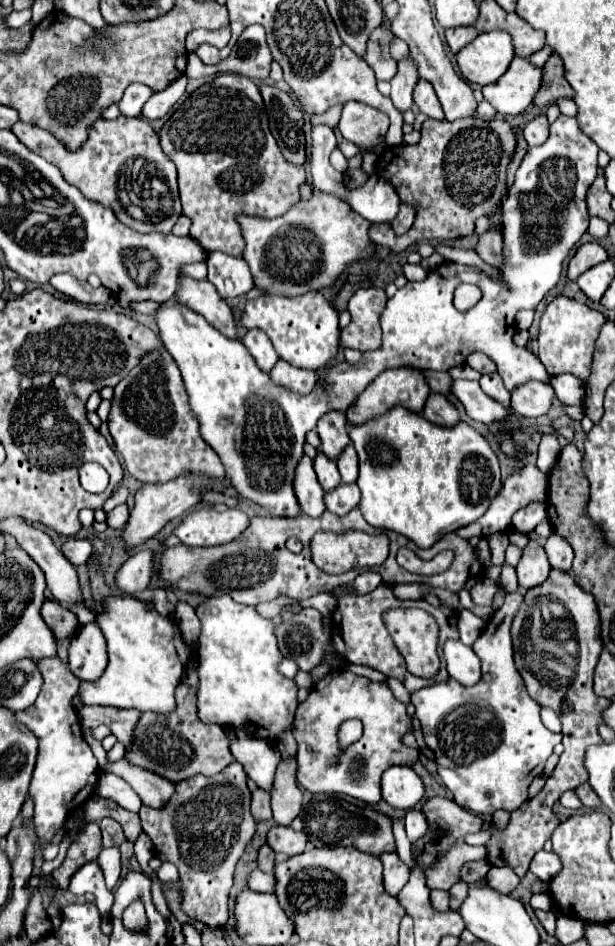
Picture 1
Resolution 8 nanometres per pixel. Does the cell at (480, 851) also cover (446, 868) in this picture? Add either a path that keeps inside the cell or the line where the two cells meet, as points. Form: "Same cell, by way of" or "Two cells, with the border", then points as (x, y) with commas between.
Same cell, by way of (461, 854)

